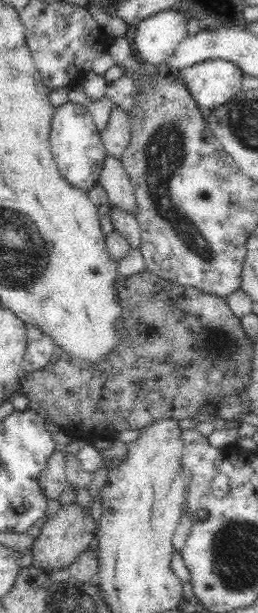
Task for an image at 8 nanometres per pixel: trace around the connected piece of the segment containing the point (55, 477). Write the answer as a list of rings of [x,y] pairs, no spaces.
[[[57,448],[55,453],[52,453],[52,457],[48,459],[46,467],[38,476],[38,483],[48,499],[57,499],[62,495],[62,491],[70,486],[64,473],[66,471],[66,466],[64,465],[66,463],[65,456],[66,453]]]

